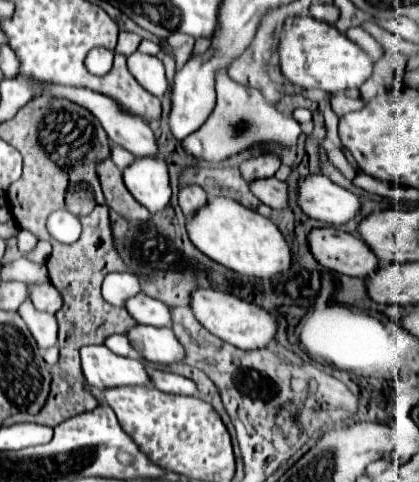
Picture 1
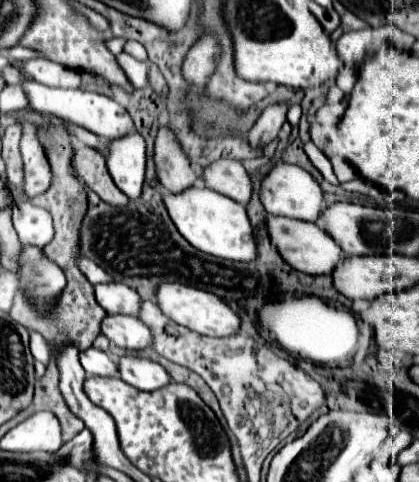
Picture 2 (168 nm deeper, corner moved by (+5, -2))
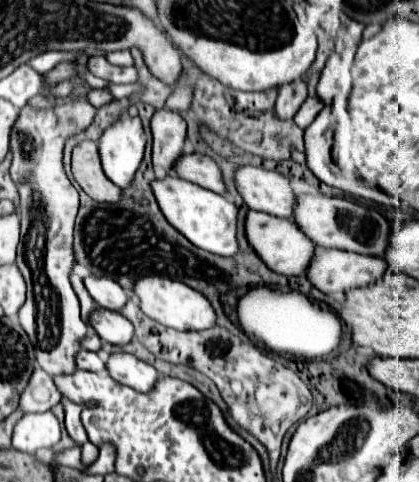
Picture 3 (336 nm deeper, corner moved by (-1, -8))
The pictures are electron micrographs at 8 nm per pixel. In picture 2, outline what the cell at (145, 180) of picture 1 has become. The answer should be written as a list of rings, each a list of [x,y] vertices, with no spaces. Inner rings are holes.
[[[134,130],[124,138],[110,142],[106,168],[114,184],[128,196],[140,198],[144,184],[144,166],[146,166],[146,144],[144,138]]]

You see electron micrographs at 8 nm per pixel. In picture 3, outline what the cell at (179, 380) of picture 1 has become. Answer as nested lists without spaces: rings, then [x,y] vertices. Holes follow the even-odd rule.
[[[124,352],[110,354],[106,368],[116,382],[126,384],[138,392],[150,392],[160,378],[158,370],[152,364],[142,362],[136,356]]]

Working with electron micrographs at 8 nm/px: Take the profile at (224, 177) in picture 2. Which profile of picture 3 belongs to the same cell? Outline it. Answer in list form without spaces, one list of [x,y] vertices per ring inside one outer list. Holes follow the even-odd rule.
[[[184,154],[176,176],[198,184],[216,194],[226,194],[226,184],[220,166],[206,154]]]

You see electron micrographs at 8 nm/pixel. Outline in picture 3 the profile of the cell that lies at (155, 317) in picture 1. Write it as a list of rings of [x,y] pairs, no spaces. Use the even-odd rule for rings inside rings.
[[[86,276],[84,286],[100,308],[118,312],[128,302],[128,292],[116,280],[100,278],[100,276]]]

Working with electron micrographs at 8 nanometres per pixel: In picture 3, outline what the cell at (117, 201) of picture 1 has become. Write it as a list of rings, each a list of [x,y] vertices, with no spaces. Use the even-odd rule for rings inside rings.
[[[80,142],[72,152],[72,174],[76,182],[82,186],[86,194],[90,194],[98,202],[120,202],[122,190],[114,188],[110,180],[106,180],[106,174],[100,164],[98,144],[96,142]]]

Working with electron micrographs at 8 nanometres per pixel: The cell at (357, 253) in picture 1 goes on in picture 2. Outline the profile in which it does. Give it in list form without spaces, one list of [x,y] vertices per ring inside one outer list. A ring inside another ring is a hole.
[[[268,214],[268,236],[272,238],[272,246],[280,250],[280,256],[284,256],[284,262],[290,262],[294,270],[300,270],[304,274],[330,274],[342,260],[340,246],[312,222]]]

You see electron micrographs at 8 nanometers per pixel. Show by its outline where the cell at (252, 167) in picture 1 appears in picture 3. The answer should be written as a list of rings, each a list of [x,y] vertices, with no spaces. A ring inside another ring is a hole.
[[[298,80],[294,84],[286,84],[278,90],[276,106],[274,106],[274,116],[278,120],[292,120],[294,114],[300,110],[304,100],[308,98],[306,84],[304,80]]]

